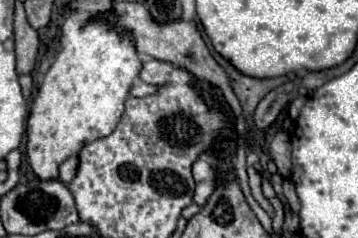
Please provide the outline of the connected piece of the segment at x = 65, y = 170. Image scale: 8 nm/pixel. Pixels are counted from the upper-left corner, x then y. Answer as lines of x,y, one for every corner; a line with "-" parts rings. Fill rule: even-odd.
64,162
64,164
60,166
60,180
62,180
64,184
70,184
72,178
76,176
76,168
78,168
76,162

